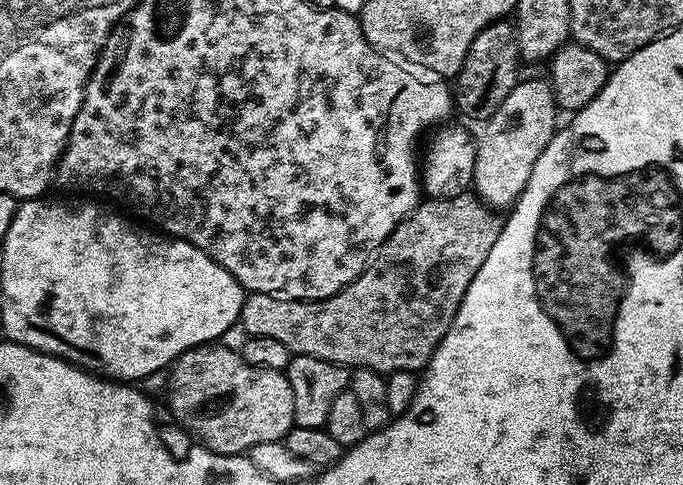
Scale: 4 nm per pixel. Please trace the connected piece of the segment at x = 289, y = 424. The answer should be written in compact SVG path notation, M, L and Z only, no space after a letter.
M219 342L202 344L199 348L186 350L172 361L168 373L166 399L172 411L171 419L179 424L189 436L203 444L209 452L223 456L239 456L247 453L250 446L258 442L283 440L284 435L295 425L294 394L284 372L269 368L250 366L239 352L225 348Z

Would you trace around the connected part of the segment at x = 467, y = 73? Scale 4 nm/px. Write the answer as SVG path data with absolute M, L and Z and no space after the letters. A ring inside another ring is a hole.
M508 18L495 20L477 34L474 42L470 42L470 50L466 50L460 72L454 77L454 104L458 112L477 122L489 120L494 110L506 102L506 94L514 90L521 75L520 67L522 61L515 23Z

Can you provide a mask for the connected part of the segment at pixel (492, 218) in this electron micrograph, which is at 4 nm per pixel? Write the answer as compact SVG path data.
M466 191L458 197L446 198L445 200L425 199L417 204L415 210L404 221L397 226L386 238L383 246L376 251L372 257L372 263L365 268L364 273L358 278L350 281L341 292L336 292L324 300L289 300L279 294L262 294L261 292L248 292L244 298L244 305L240 311L238 323L248 331L249 336L261 336L262 338L274 338L282 342L292 353L298 356L309 356L310 358L322 358L322 362L334 362L343 364L345 368L369 368L375 372L414 372L419 373L427 368L429 358L434 354L434 350L442 342L442 338L450 330L458 310L462 306L462 298L482 262L486 262L486 254L490 254L490 246L498 242L498 234L502 227L502 220L493 209L489 208L479 196L471 191Z

